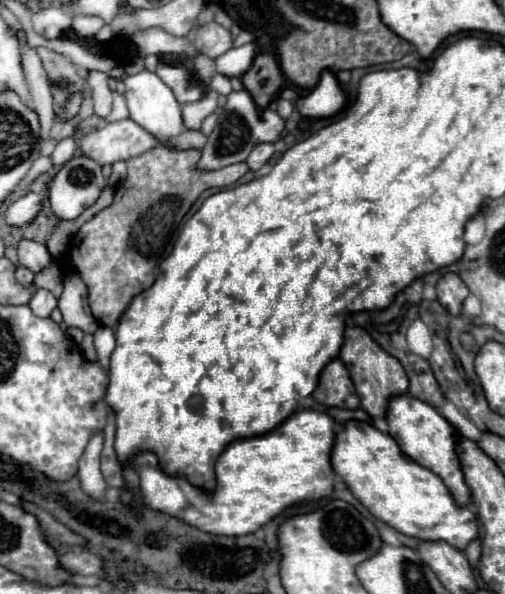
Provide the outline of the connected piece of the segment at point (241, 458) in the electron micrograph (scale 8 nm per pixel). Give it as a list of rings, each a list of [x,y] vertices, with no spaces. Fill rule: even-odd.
[[[108,411],[108,422],[104,427],[104,449],[102,449],[102,473],[106,477],[108,487],[114,489],[126,489],[122,471],[126,467],[134,469],[140,477],[140,485],[138,485],[138,499],[142,505],[146,505],[152,511],[160,511],[172,517],[178,517],[182,521],[186,521],[188,525],[206,531],[206,533],[214,533],[214,535],[248,535],[254,533],[256,529],[260,529],[260,525],[266,525],[272,517],[276,517],[278,513],[282,513],[286,507],[298,503],[298,501],[312,501],[312,499],[320,499],[320,497],[328,497],[334,489],[334,471],[330,467],[330,451],[332,451],[332,443],[334,443],[334,419],[324,413],[324,411],[296,411],[294,415],[290,415],[282,425],[278,425],[276,429],[264,433],[264,435],[256,435],[256,437],[244,437],[244,439],[236,439],[228,445],[228,453],[226,449],[222,451],[222,457],[218,457],[216,461],[216,487],[212,491],[194,487],[192,483],[188,483],[182,477],[170,477],[166,475],[160,467],[158,467],[158,457],[152,451],[138,451],[136,455],[132,455],[128,459],[128,463],[122,463],[114,451],[114,435],[116,435],[116,423],[114,423],[114,411]]]

